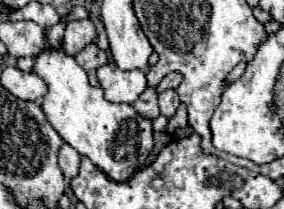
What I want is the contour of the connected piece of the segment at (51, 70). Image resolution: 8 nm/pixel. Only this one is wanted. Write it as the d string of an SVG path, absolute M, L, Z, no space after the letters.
M63 49L43 51L35 59L33 73L37 73L49 87L41 101L47 121L79 155L89 157L95 167L117 183L129 181L147 165L149 153L153 151L151 119L139 117L139 113L127 103L105 101L103 89L91 87L85 69L79 67L73 57L65 55Z

